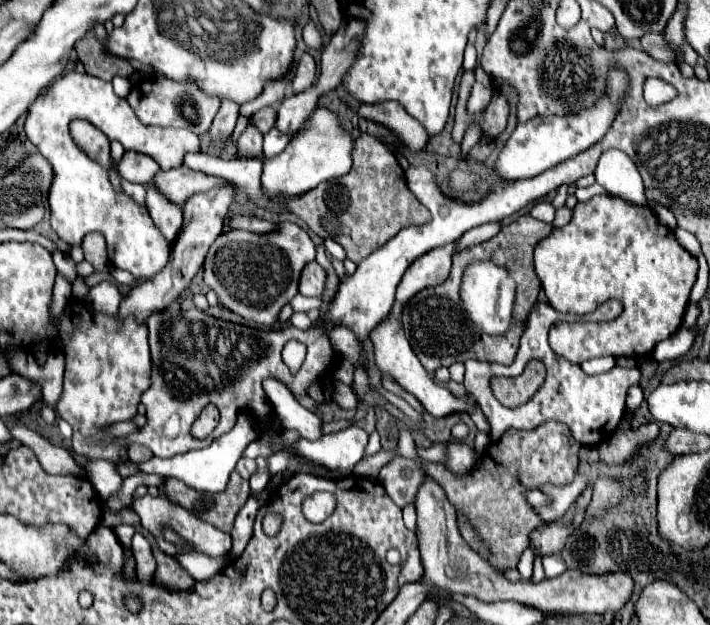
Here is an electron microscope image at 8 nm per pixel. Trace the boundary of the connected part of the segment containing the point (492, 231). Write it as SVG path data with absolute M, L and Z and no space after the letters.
M498 221L478 225L478 227L470 229L470 231L466 231L466 233L458 239L460 249L466 249L466 247L472 247L472 245L478 245L478 243L482 243L482 241L494 237L498 231L500 231L500 223L498 223Z

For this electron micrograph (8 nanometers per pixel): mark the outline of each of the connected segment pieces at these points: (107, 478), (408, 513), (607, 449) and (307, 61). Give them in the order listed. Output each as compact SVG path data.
M98 459L98 461L88 461L88 467L90 471L90 483L94 485L94 489L104 497L108 499L112 493L116 493L122 485L122 479L120 475L116 473L114 469L114 463L110 461L104 461L104 459Z
M407 505L403 510L403 521L405 526L411 530L412 532L416 533L416 509L414 505Z
M646 423L640 425L638 429L628 429L628 431L618 431L614 433L608 441L600 443L600 461L604 463L622 463L626 457L630 457L640 445L654 441L658 437L658 425L656 423Z
M304 55L304 59L298 65L296 79L292 81L294 93L300 93L300 91L310 89L314 85L314 79L316 79L316 63L314 63L314 59L310 55Z

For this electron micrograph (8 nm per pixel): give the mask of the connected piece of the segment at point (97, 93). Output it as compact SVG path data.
M70 71L55 80L48 91L34 101L26 117L28 139L36 145L54 171L48 207L50 225L56 235L68 247L74 247L82 245L82 239L88 233L98 231L106 239L108 261L114 267L130 271L136 279L152 279L168 263L170 245L166 239L162 239L158 227L154 227L146 207L139 205L130 195L114 191L106 169L76 145L70 135L70 121L74 119L90 121L90 125L98 127L108 141L120 141L126 151L152 157L160 165L160 171L180 167L186 153L198 153L200 137L186 129L144 127L130 109L128 101L112 91L112 83L77 71Z

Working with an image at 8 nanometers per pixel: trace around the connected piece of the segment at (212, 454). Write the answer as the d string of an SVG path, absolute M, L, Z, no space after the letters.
M240 411L238 413L238 421L232 427L232 431L222 435L220 439L216 439L210 447L206 447L202 451L190 451L190 453L184 453L184 455L176 455L172 459L158 459L158 457L154 457L154 459L150 459L146 463L140 463L138 471L142 475L154 473L154 475L162 475L162 477L176 477L176 479L182 479L186 485L194 487L196 491L218 493L218 491L222 491L226 487L228 477L234 471L238 459L242 457L244 447L248 447L256 437L258 437L258 431L256 431L254 417L250 415L250 411Z

